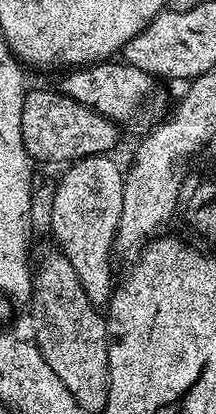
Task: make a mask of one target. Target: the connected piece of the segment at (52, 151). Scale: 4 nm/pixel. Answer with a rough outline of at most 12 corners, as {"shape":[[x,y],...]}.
{"shape":[[59,90],[26,91],[25,153],[63,164],[112,153],[118,125]]}

